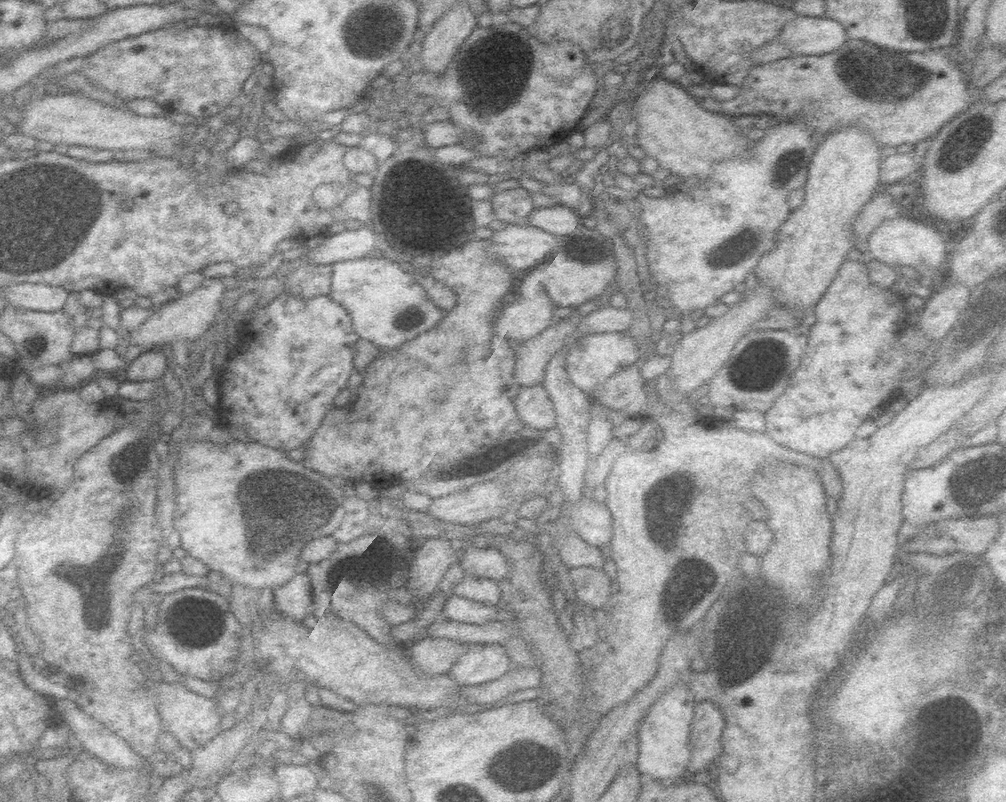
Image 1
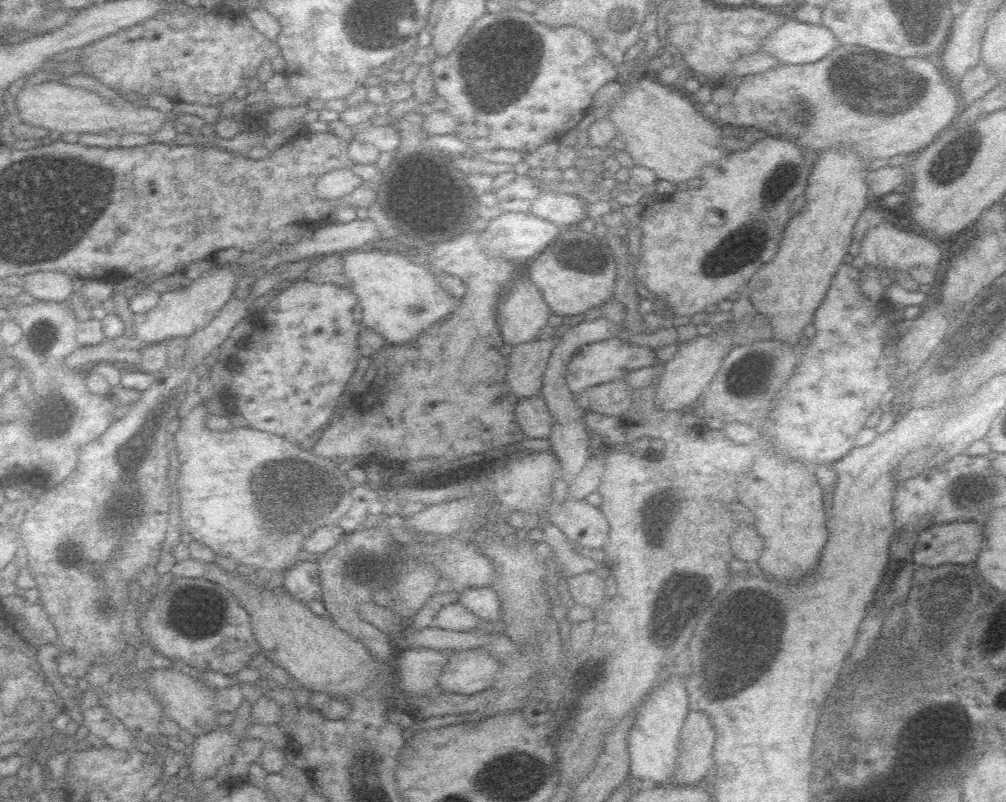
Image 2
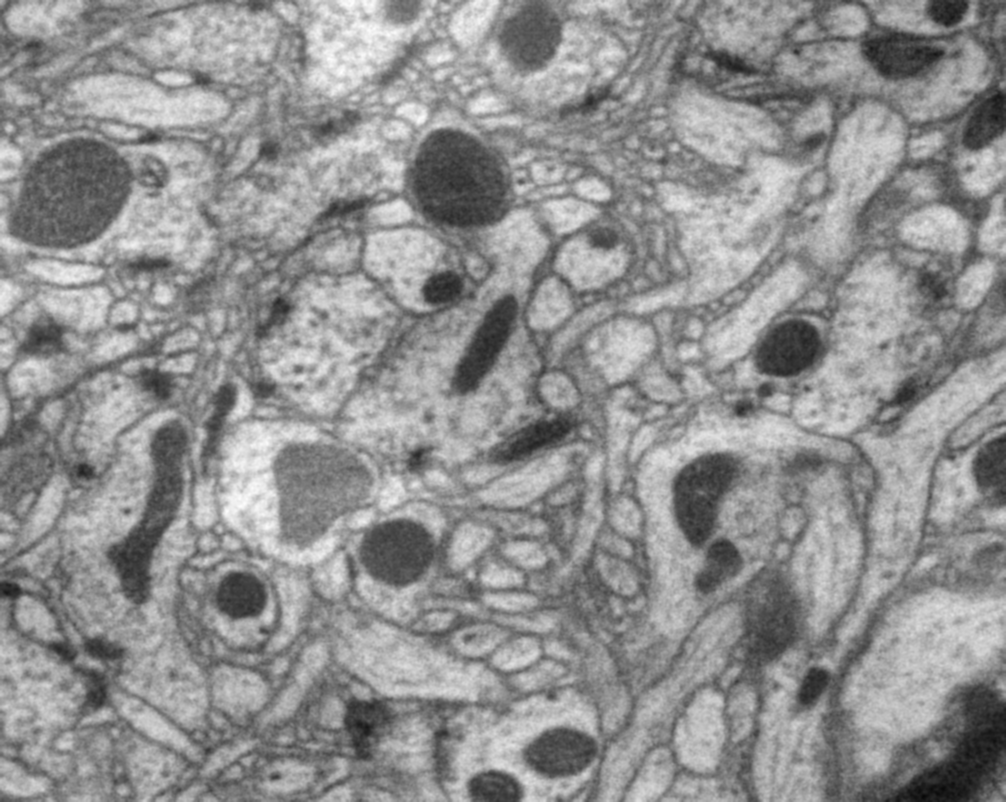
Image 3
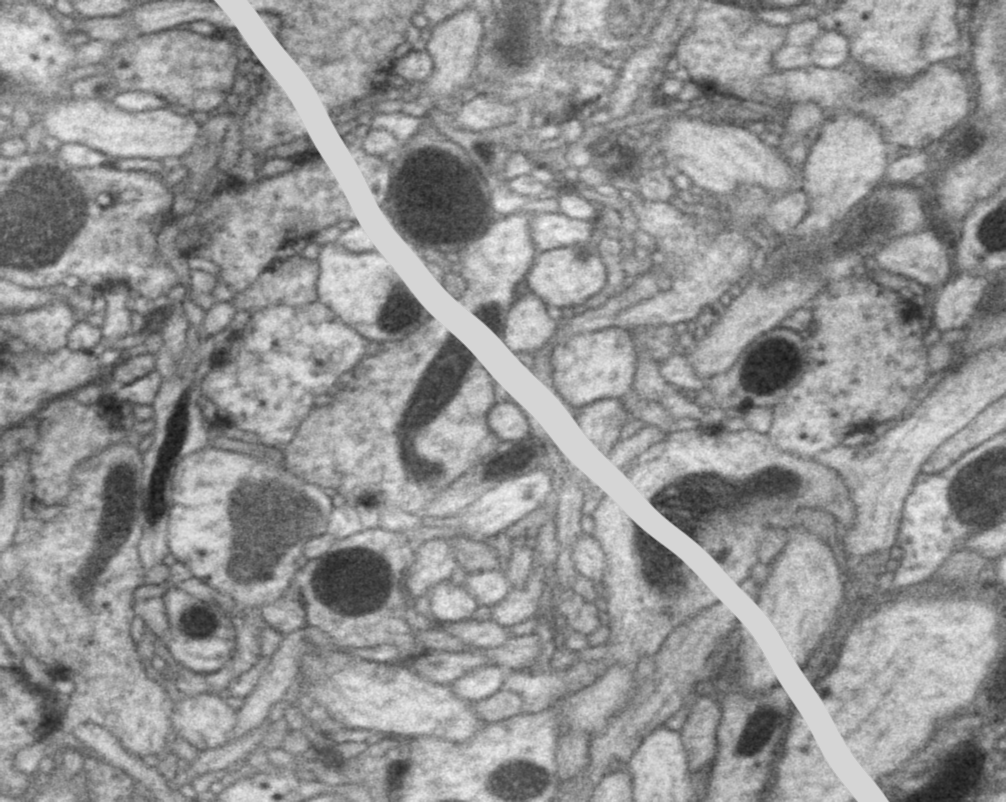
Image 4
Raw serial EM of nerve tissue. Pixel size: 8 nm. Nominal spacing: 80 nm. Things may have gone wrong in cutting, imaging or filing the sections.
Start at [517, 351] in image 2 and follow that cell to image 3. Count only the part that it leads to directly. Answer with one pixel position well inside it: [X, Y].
[567, 339]

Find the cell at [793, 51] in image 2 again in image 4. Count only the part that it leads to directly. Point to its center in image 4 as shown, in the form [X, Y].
[831, 49]

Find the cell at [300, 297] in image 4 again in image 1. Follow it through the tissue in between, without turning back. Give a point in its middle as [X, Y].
[301, 279]

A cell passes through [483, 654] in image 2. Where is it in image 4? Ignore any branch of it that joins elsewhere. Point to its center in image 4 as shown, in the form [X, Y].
[480, 683]

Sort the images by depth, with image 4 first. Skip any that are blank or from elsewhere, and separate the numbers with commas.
4, 3, 1, 2

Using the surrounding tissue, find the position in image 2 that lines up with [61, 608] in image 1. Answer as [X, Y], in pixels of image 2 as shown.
[67, 598]

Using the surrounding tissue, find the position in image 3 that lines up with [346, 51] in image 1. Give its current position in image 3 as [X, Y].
[379, 20]

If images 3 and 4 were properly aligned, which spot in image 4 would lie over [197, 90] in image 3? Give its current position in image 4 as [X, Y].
[161, 115]

